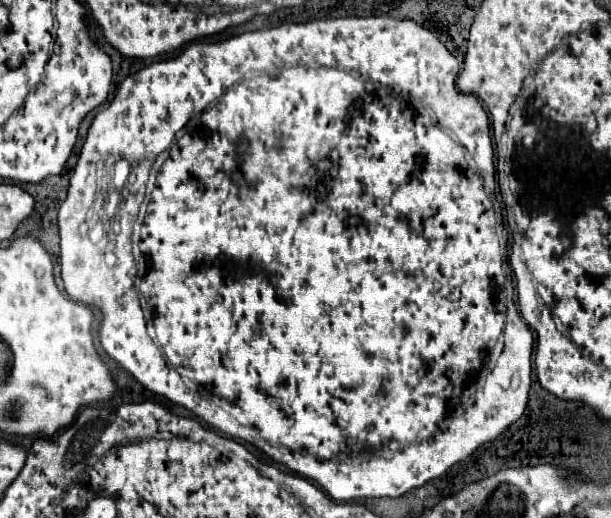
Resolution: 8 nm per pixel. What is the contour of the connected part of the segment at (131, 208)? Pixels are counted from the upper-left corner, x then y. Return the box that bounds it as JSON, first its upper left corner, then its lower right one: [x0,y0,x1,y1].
[58,16,534,500]

